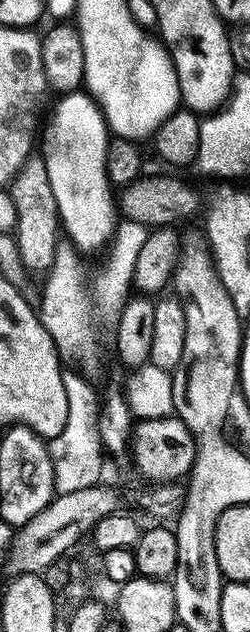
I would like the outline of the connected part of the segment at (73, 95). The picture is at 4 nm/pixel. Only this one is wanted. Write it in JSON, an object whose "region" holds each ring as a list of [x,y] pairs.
{"region":[[[79,89],[63,94],[62,99],[54,107],[50,120],[45,120],[44,130],[40,135],[40,158],[46,162],[48,181],[52,181],[52,193],[56,197],[58,217],[61,226],[70,234],[70,240],[77,248],[90,249],[98,247],[102,242],[111,238],[116,227],[116,203],[110,200],[112,190],[110,178],[106,176],[106,144],[108,142],[108,128],[102,117],[101,110],[85,90]]]}

